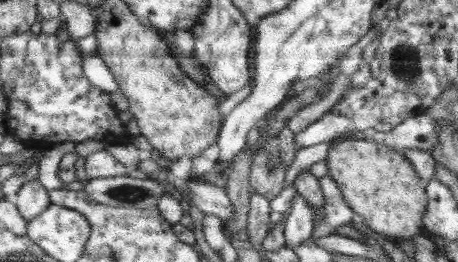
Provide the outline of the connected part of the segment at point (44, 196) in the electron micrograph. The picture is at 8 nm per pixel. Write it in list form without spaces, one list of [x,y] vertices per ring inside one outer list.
[[[32,180],[25,182],[16,194],[16,208],[20,216],[27,222],[37,219],[52,204],[49,199],[49,192],[40,185],[40,182]]]

